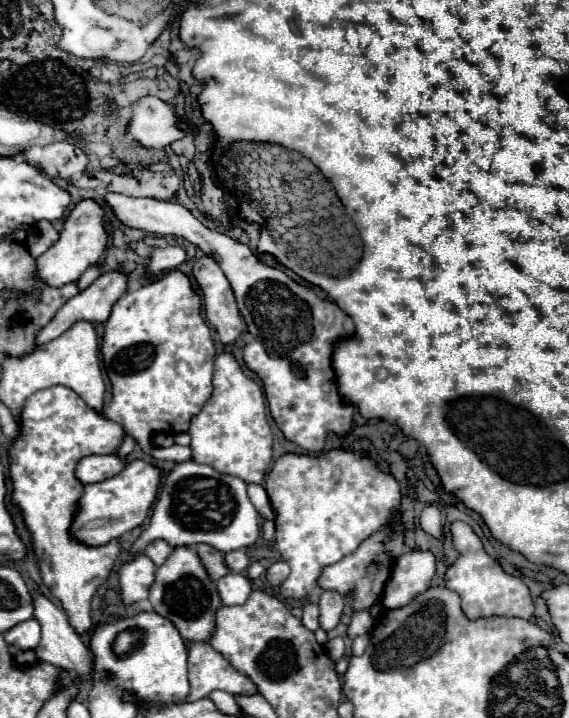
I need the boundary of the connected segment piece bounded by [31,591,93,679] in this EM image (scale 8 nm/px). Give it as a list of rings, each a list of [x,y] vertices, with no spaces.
[[[31,591],[31,597],[33,597],[33,607],[35,607],[33,619],[37,619],[41,625],[41,641],[39,641],[39,647],[35,649],[37,659],[51,663],[51,665],[57,665],[57,667],[67,669],[67,671],[75,671],[81,679],[89,679],[93,675],[93,657],[89,655],[89,649],[85,647],[81,637],[75,635],[73,627],[67,623],[67,615],[63,613],[63,609],[59,609],[43,593]]]

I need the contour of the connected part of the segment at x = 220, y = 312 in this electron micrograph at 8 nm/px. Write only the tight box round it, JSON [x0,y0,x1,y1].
[193,255,245,345]

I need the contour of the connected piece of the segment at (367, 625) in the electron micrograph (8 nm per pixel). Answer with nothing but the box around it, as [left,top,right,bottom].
[347,611,373,639]

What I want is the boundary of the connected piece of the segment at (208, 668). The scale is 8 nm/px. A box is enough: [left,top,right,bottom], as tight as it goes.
[185,643,257,701]

